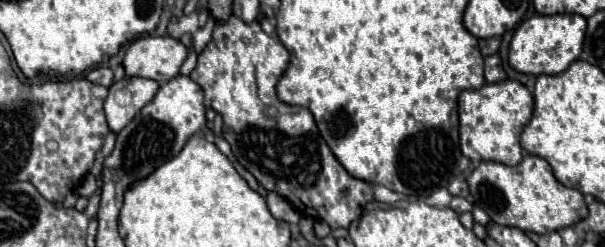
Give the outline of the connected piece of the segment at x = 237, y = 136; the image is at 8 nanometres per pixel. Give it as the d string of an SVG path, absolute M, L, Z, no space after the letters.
M231 16L225 24L215 26L213 40L199 54L197 68L191 72L191 80L203 88L207 106L223 114L223 138L231 144L235 158L261 182L265 190L277 192L279 196L287 198L303 216L325 220L333 230L347 228L353 220L359 218L363 206L373 200L373 184L353 178L339 164L339 160L319 134L313 114L307 108L289 106L277 98L275 86L287 66L289 52L277 38L263 32L259 20L247 24L241 18Z

